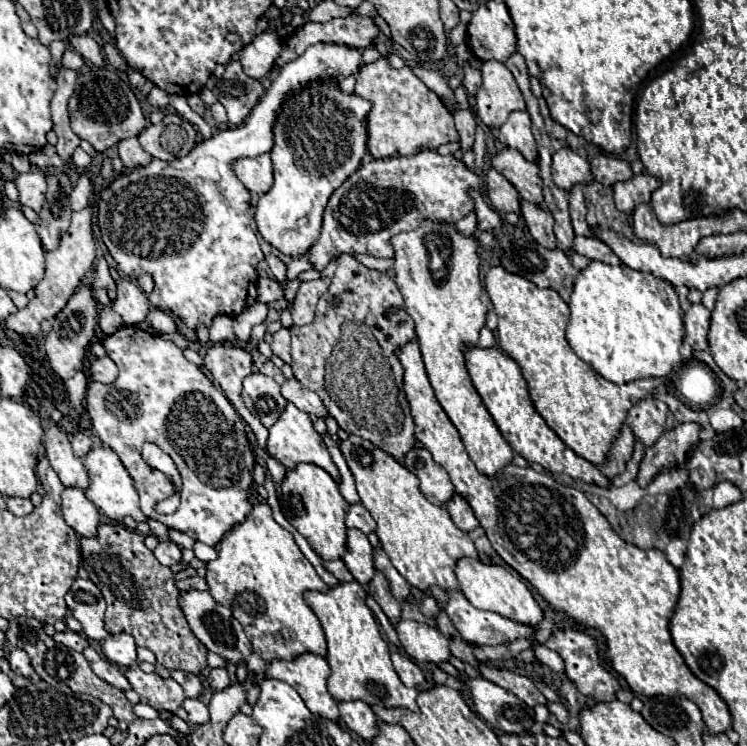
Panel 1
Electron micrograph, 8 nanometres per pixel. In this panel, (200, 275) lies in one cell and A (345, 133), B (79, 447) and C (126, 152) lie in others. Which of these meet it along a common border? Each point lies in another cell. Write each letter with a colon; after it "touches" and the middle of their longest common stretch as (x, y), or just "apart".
A: touches (293, 96)
B: apart
C: touches (140, 166)

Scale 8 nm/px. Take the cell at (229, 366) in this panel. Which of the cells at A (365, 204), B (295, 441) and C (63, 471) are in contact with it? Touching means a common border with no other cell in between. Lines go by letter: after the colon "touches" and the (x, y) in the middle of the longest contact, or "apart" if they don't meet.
A: apart
B: touches (266, 438)
C: apart

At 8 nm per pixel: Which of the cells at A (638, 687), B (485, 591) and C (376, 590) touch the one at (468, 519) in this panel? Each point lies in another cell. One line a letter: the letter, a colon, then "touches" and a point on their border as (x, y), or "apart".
A: touches (470, 507)
B: apart
C: apart

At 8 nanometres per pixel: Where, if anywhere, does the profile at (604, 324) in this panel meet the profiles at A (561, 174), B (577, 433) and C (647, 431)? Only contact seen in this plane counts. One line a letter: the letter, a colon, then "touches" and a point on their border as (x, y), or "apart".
A: apart
B: touches (595, 369)
C: apart

